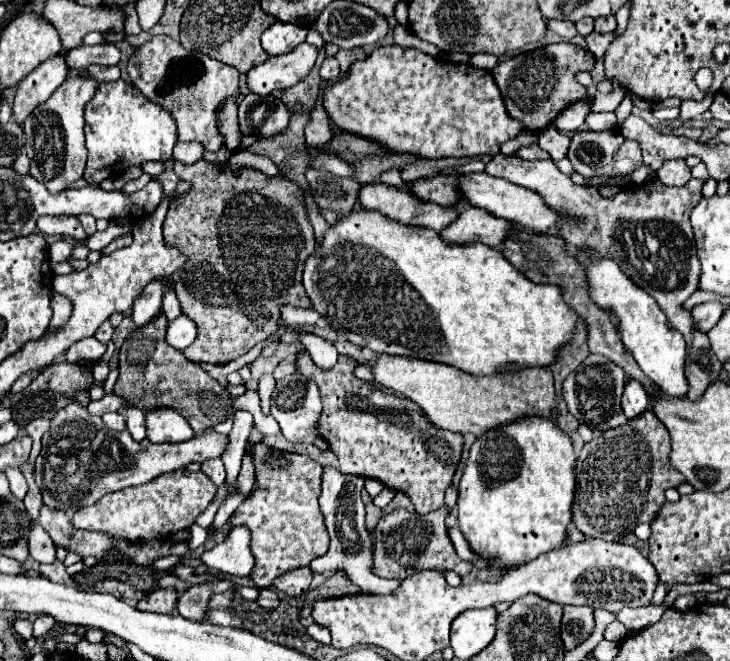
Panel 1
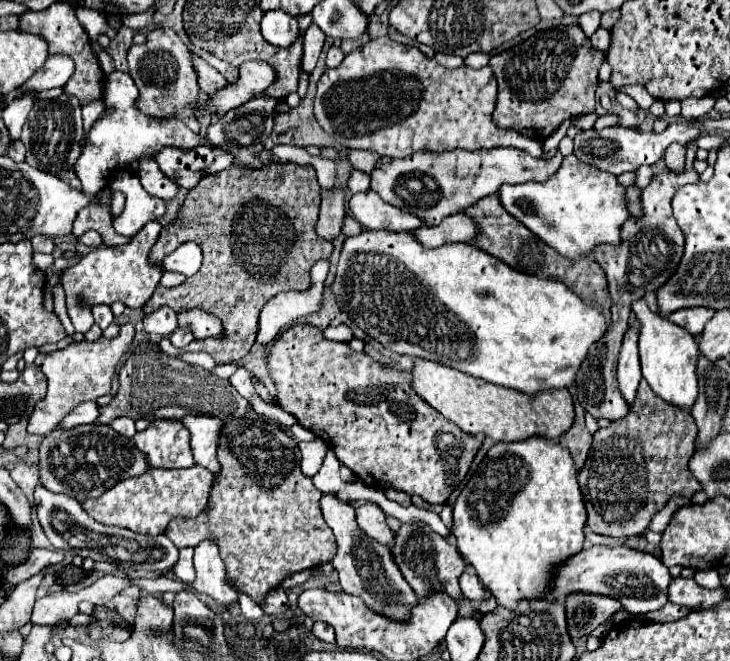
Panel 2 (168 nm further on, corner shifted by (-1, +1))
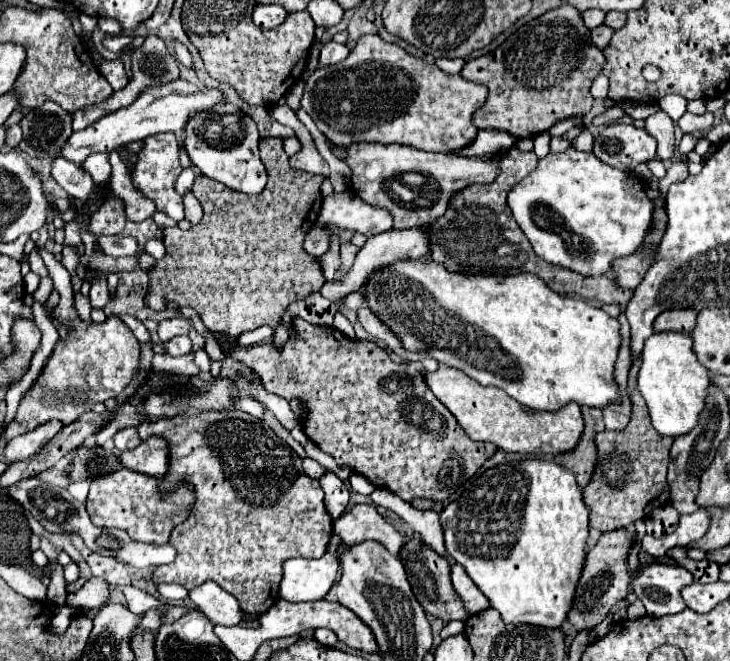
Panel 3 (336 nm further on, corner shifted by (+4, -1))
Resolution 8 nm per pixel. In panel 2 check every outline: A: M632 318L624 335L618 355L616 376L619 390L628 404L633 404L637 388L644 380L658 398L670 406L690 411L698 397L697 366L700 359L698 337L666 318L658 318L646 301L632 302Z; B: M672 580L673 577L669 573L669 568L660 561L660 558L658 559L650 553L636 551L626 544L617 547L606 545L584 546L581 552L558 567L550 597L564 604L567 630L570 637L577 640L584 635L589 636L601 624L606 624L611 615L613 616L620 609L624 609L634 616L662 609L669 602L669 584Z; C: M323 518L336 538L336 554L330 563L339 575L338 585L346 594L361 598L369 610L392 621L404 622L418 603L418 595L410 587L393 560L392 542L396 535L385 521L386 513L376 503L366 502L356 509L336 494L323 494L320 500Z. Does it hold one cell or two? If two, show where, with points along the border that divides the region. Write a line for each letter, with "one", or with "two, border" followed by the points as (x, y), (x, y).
A: two, border (633, 317), (640, 324), (637, 348), (641, 377), (643, 379)
B: two, border (563, 602), (565, 597), (573, 591), (594, 592), (612, 596), (620, 603), (622, 608)
C: two, border (355, 509), (356, 525), (377, 542), (390, 546)

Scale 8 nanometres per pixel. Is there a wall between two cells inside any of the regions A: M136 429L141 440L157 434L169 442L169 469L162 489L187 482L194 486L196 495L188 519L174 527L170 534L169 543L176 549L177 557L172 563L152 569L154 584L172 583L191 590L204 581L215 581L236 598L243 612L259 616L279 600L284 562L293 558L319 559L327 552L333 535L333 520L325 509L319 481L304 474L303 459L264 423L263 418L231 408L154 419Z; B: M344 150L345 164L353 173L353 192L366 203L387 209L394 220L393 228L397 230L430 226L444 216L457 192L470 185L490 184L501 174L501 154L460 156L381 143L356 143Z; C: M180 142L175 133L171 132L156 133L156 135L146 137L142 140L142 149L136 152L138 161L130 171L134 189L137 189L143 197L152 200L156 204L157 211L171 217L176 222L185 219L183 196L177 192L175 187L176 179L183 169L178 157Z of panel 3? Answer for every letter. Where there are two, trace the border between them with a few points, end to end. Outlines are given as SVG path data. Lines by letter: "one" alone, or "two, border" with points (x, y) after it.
A: one
B: one
C: one

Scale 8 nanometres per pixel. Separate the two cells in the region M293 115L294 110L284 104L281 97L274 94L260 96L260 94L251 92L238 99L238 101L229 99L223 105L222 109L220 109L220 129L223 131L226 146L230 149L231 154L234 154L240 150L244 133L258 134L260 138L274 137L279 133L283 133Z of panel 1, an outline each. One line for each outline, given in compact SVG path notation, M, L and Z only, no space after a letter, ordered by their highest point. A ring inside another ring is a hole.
M251 92L238 99L239 126L247 134L269 138L283 133L293 118L294 110L274 94L260 96Z
M229 99L222 109L220 109L220 129L223 131L226 146L230 149L231 154L239 152L244 132L239 126L239 103L234 99Z

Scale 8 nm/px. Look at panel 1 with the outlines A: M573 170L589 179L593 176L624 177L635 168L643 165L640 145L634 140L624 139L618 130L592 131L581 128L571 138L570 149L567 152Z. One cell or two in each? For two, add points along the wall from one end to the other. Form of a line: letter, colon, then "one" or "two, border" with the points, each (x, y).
A: one

